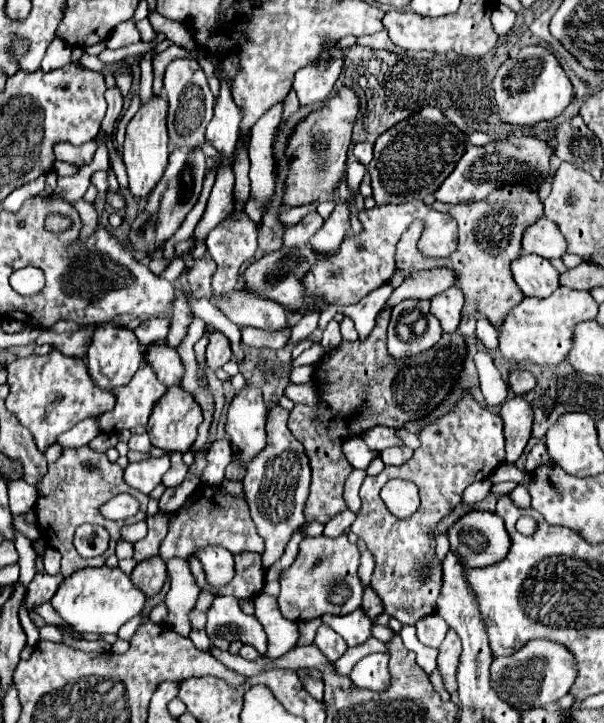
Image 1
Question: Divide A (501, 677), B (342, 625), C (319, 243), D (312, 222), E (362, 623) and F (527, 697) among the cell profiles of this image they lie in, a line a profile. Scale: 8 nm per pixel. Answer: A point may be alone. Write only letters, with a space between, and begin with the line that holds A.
A F
B E
C
D

